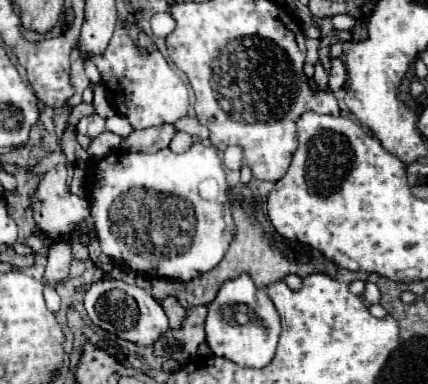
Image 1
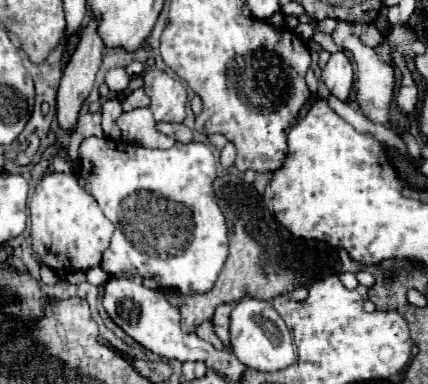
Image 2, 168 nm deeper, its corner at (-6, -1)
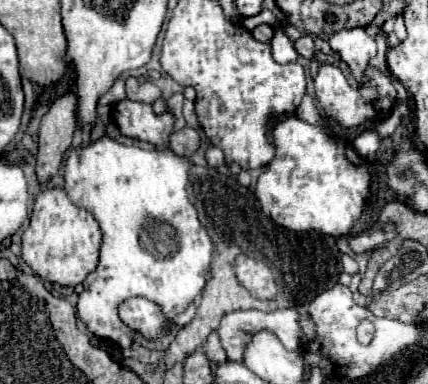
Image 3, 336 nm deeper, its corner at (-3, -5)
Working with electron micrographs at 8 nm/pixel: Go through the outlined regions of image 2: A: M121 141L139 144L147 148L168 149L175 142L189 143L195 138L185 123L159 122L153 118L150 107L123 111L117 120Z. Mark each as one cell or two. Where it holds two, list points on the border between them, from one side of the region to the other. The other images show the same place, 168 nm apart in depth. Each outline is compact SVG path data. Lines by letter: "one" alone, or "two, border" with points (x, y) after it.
A: two, border (157, 123), (156, 127), (160, 131), (176, 141)

